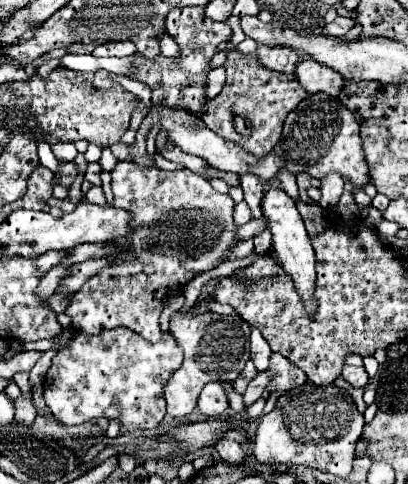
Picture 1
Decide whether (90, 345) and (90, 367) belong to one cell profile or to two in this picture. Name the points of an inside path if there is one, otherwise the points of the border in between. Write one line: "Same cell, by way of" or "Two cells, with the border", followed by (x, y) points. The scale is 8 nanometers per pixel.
Same cell, by way of (86, 356)

